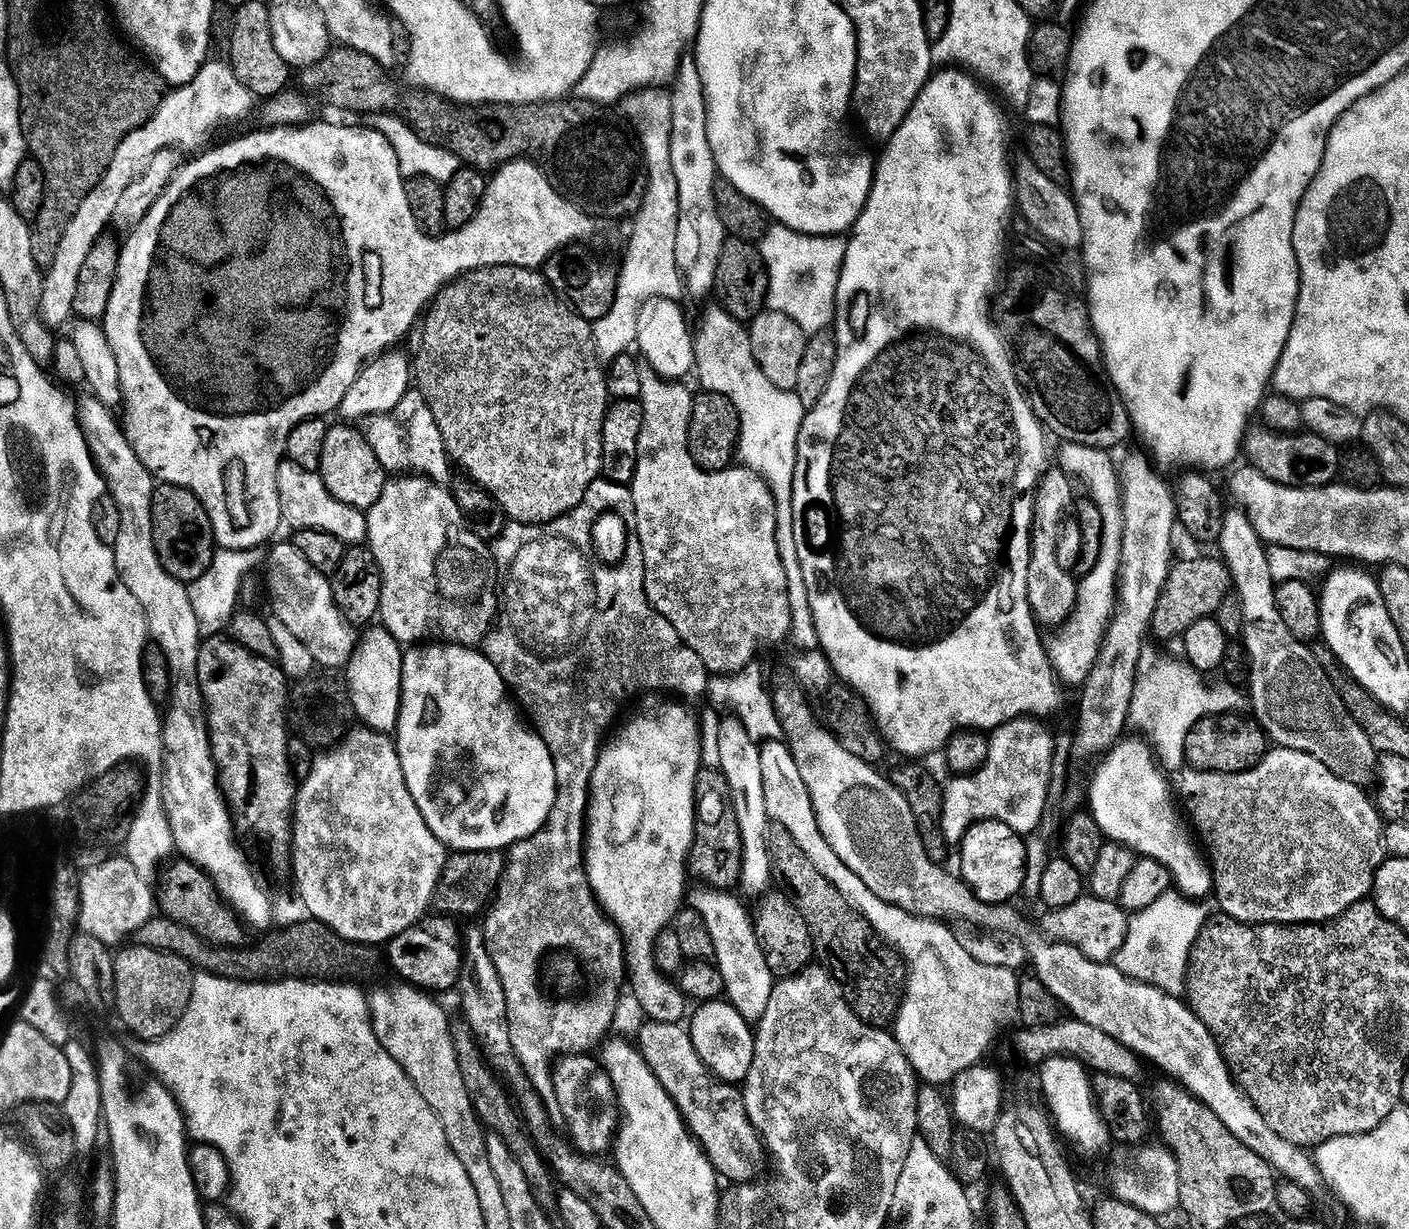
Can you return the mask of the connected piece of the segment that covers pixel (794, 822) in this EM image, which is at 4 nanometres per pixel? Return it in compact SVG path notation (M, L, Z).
M770 742L761 747L760 752L766 810L769 812L771 823L776 826L781 824L785 828L784 832L791 837L792 842L797 843L809 856L811 862L818 866L820 876L833 884L843 896L847 892L868 892L868 912L880 912L882 898L878 898L878 894L874 894L874 890L870 890L870 886L866 886L866 882L862 882L862 878L858 878L858 874L854 874L854 870L850 870L850 866L846 866L846 862L842 862L838 854L834 854L830 842L826 842L818 826L810 790L802 780L801 771L798 770L798 763L795 762L789 745L784 742Z

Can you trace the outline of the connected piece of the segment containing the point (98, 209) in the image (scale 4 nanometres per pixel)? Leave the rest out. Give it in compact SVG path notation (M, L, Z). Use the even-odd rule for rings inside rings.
M227 63L205 64L194 82L165 95L160 109L152 115L149 123L138 131L131 132L119 146L100 187L84 199L82 206L74 214L68 233L64 235L58 248L58 258L54 260L54 266L47 269L46 274L52 280L64 280L64 292L72 292L72 288L78 288L86 262L84 252L89 252L88 244L96 244L92 241L92 236L101 239L96 235L96 228L100 228L100 224L113 223L112 215L115 214L124 191L131 186L132 179L136 180L144 169L164 152L163 148L207 149L213 143L211 140L215 138L219 128L224 128L227 124L236 124L251 114L252 103L254 97L251 90L239 80ZM84 228L88 228L88 232L84 232Z

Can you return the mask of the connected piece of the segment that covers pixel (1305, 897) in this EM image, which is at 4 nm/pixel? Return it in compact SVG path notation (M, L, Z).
M1276 746L1261 759L1256 767L1249 768L1247 772L1188 770L1179 777L1181 780L1180 788L1178 784L1178 796L1182 801L1182 808L1187 819L1194 825L1195 835L1199 837L1206 849L1206 856L1210 861L1214 877L1214 892L1217 897L1220 895L1220 908L1224 911L1221 913L1227 919L1238 921L1239 924L1266 924L1269 926L1327 924L1344 915L1354 905L1367 901L1371 897L1372 887L1376 881L1376 871L1380 869L1386 859L1386 844L1385 841L1384 844L1380 841L1380 816L1376 813L1375 806L1368 801L1367 794L1360 792L1361 785L1337 779L1333 774L1326 774L1328 768L1325 765L1320 767L1320 774L1316 778L1310 776L1310 772L1308 772L1310 768L1306 768L1306 772L1300 774L1298 770L1304 770L1304 768L1298 768L1298 762L1302 762L1302 760L1294 758L1298 754L1298 750Z

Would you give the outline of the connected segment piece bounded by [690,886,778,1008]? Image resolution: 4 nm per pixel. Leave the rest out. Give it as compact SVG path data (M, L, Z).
M700 886L700 889L693 891L690 896L690 908L702 924L708 929L712 936L714 960L718 965L720 973L724 978L727 999L735 1007L738 1004L748 1004L748 1008L760 1008L760 1004L768 1004L778 983L777 977L773 976L768 965L768 955L764 953L764 947L760 945L760 939L756 937L756 925L753 917L744 909L744 904L736 896L731 896L731 891L721 890L716 886Z

